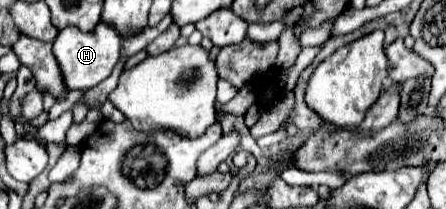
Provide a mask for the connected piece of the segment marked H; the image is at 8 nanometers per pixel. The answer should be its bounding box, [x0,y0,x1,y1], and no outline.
[54,21,122,91]

